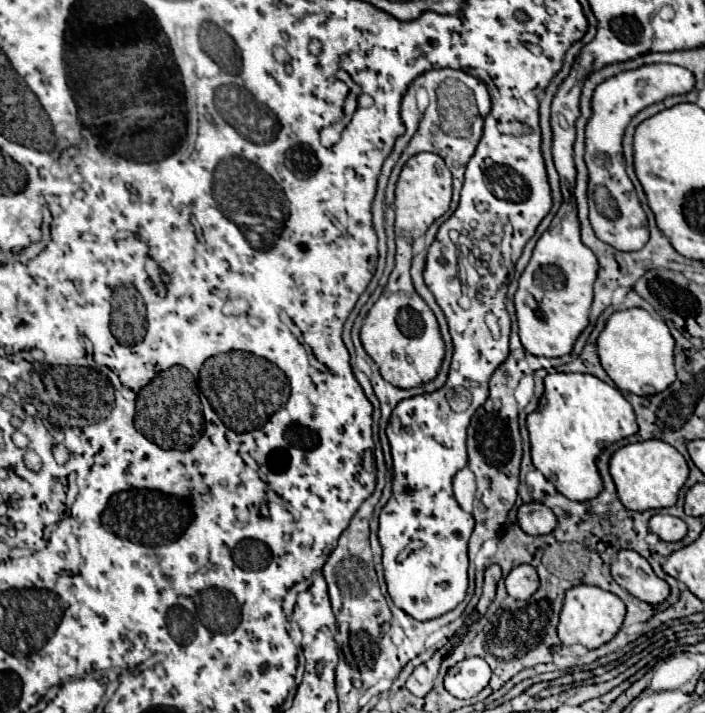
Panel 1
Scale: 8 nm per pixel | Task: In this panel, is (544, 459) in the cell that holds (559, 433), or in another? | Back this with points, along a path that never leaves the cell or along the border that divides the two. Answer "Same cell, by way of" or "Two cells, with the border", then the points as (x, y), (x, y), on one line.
Same cell, by way of (545, 443)

